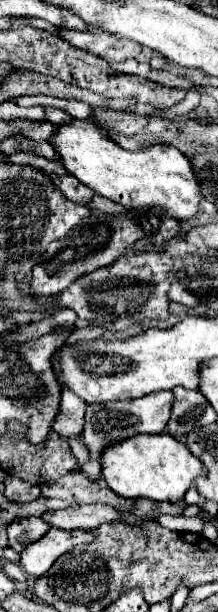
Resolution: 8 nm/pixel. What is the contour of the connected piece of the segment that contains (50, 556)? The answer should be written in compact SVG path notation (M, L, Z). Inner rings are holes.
M52 527L48 535L44 535L44 539L30 543L30 547L26 547L20 553L20 565L28 575L42 577L60 555L64 555L66 551L80 543L90 541L92 541L90 531L60 531Z

